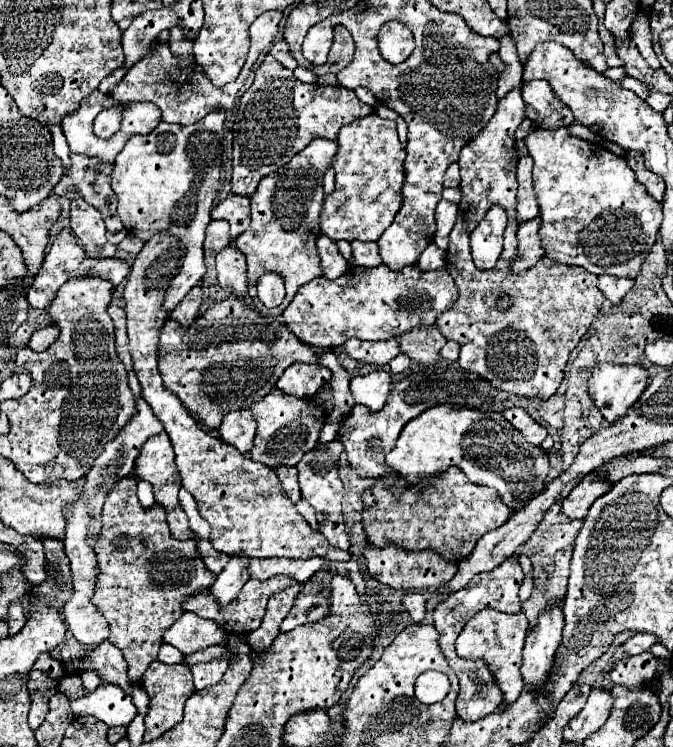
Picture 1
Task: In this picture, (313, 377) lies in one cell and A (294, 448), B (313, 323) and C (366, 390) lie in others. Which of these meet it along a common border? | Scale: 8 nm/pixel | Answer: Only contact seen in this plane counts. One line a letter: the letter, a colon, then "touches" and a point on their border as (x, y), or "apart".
A: touches (291, 395)
B: apart
C: apart

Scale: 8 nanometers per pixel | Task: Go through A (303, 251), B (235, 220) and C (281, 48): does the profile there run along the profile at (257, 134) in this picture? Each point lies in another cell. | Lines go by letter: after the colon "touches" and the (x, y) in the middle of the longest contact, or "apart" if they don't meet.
A: touches (290, 160)
B: touches (241, 195)
C: touches (280, 62)

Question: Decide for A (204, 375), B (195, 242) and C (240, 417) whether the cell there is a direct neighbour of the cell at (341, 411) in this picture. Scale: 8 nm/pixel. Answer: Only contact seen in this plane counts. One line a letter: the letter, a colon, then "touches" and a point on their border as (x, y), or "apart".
A: touches (323, 353)
B: apart
C: apart

